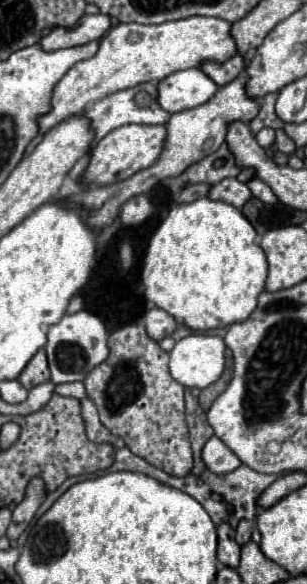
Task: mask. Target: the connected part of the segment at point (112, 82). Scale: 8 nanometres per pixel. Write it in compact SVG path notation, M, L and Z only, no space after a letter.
M190 16L174 22L162 22L156 26L118 24L100 40L100 48L92 58L74 64L54 86L52 110L38 116L38 134L30 142L28 152L32 152L40 144L48 130L62 124L70 116L82 114L90 104L98 102L108 94L138 86L142 82L162 80L178 70L196 68L204 60L224 62L234 56L234 52L236 46L230 36L230 22L222 18Z

